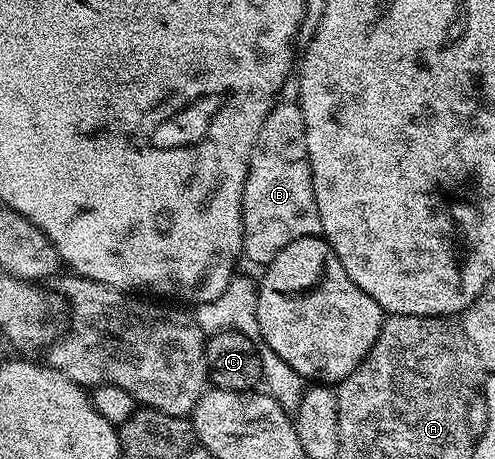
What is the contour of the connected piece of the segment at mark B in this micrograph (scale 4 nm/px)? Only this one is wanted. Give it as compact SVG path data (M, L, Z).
M280 101L270 109L266 121L262 121L262 129L258 129L258 137L254 137L254 149L250 149L250 165L246 173L246 185L242 193L242 221L244 222L243 258L252 263L266 265L290 245L290 241L298 241L311 235L323 236L322 217L318 217L318 201L314 201L314 185L312 170L308 164L306 153L306 121L302 117L299 102Z

